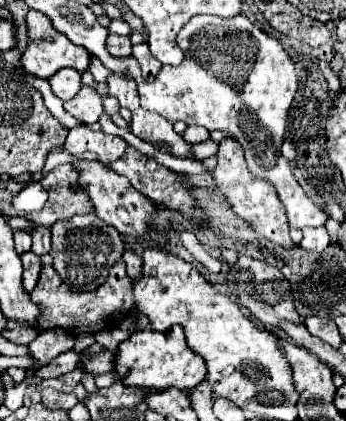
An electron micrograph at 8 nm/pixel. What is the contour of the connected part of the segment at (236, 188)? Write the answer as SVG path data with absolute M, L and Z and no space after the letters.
M225 138L221 144L219 144L219 152L217 152L217 166L213 170L213 176L215 176L215 182L219 186L219 190L227 196L233 212L241 218L245 218L261 236L269 238L271 242L283 246L283 248L293 248L293 240L289 236L289 222L287 222L287 214L285 214L285 208L273 188L273 184L269 184L267 180L259 180L255 178L247 164L245 164L245 158L243 154L239 154L239 144L237 140L233 138Z

